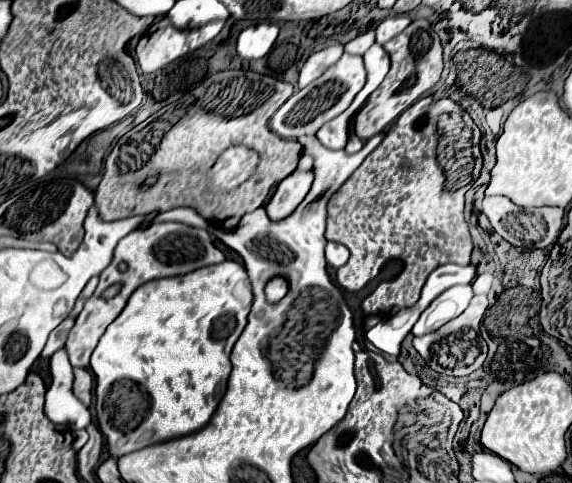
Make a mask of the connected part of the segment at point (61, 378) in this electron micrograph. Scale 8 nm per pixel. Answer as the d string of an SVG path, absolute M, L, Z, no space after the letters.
M60 348L50 358L52 384L46 392L46 416L54 424L72 426L72 430L84 429L90 422L90 410L72 394L72 366L66 350Z

